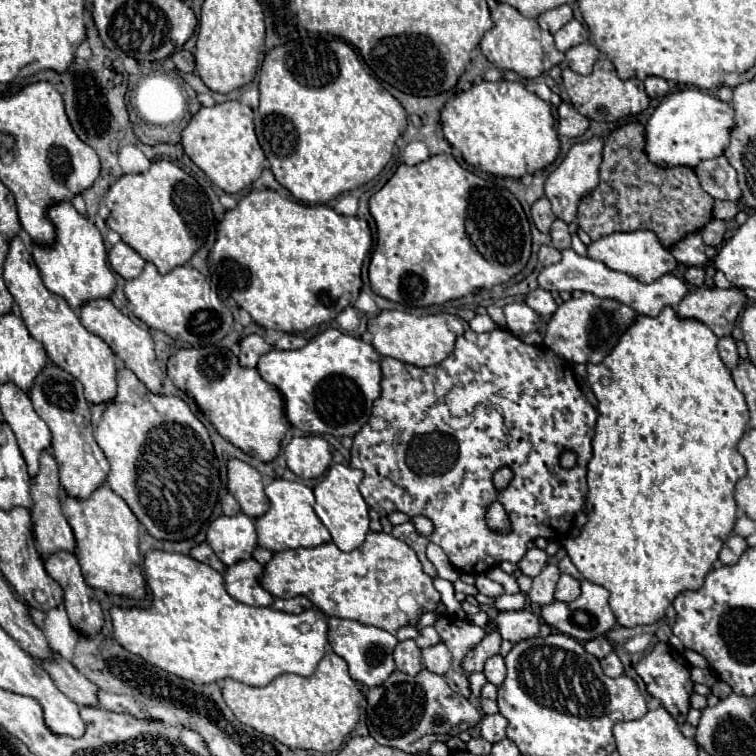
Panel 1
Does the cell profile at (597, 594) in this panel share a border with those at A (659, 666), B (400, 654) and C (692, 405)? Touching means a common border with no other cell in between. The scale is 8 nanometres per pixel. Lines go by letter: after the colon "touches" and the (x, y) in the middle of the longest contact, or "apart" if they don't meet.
A: apart
B: apart
C: touches (608, 597)

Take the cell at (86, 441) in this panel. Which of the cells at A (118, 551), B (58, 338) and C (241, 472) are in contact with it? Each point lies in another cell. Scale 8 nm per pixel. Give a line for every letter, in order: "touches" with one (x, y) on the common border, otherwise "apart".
A: touches (86, 498)
B: touches (74, 377)
C: apart

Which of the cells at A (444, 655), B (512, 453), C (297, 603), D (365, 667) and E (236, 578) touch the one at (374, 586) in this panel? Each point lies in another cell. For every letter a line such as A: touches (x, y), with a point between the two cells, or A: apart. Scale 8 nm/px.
A: apart
B: touches (414, 553)
C: touches (298, 595)
D: touches (364, 623)
E: touches (264, 587)

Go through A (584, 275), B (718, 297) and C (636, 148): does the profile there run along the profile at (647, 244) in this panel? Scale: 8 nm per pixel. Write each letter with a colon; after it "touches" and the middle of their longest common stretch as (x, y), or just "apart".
A: touches (627, 273)
B: apart
C: touches (633, 231)

